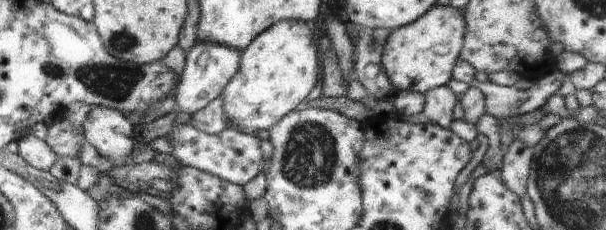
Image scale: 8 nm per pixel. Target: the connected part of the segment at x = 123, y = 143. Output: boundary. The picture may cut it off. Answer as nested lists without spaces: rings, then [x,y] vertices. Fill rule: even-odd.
[[[94,106],[82,129],[83,141],[93,145],[99,155],[115,161],[115,166],[132,161],[135,125],[119,110]]]

